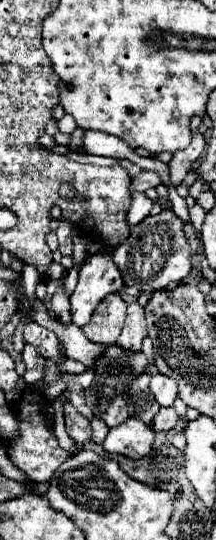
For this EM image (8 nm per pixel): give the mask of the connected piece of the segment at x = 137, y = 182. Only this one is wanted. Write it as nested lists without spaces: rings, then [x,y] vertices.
[[[141,171],[139,175],[131,177],[129,189],[131,191],[147,191],[149,187],[157,187],[157,185],[161,185],[157,173],[153,173],[153,171]]]

